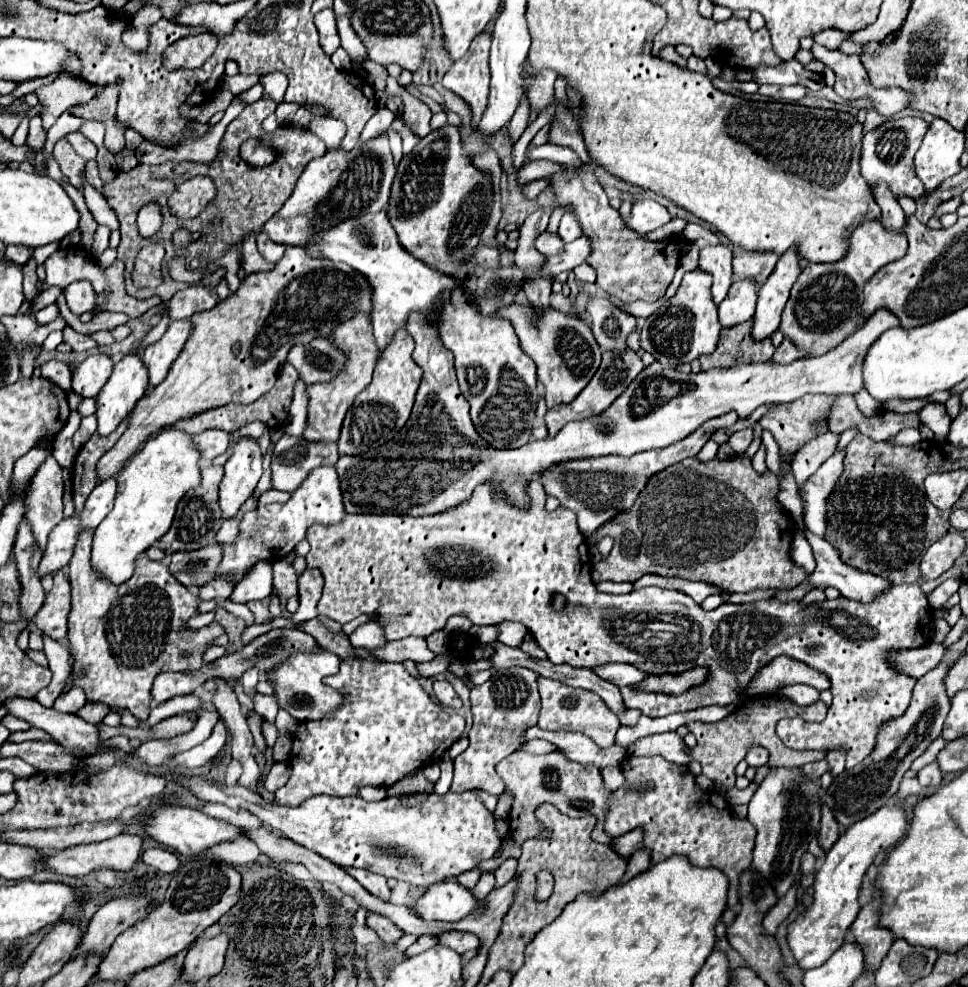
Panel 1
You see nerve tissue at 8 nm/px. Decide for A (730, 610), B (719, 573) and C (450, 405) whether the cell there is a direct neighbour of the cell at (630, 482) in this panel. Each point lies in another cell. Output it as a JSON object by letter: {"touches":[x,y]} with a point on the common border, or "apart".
{"A":{"touches":[576,519]},"B":{"touches":[641,492]},"C":{"touches":[640,451]}}

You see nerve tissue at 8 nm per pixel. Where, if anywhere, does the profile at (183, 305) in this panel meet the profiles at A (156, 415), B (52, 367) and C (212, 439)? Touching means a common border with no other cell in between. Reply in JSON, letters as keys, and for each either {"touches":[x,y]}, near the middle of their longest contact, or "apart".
{"A":{"touches":[204,310]},"B":"apart","C":"apart"}

